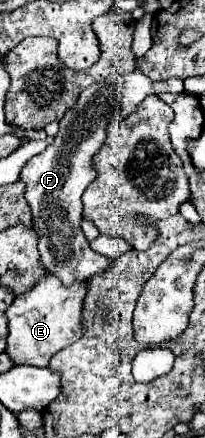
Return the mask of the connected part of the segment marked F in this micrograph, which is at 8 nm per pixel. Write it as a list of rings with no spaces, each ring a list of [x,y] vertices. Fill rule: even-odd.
[[[139,69],[119,77],[109,77],[101,83],[95,83],[93,87],[87,87],[79,95],[79,101],[73,105],[73,109],[69,109],[67,115],[61,119],[55,141],[47,145],[43,153],[31,157],[25,163],[21,171],[21,181],[27,185],[25,199],[31,205],[33,229],[39,235],[41,265],[47,275],[57,277],[65,287],[87,281],[91,275],[105,271],[111,263],[107,257],[95,253],[89,247],[89,241],[81,231],[81,195],[97,175],[91,167],[91,159],[105,141],[105,127],[109,125],[109,121],[123,119],[125,115],[133,113],[137,103],[141,103],[147,95],[165,91],[183,93],[183,81],[151,81]]]

